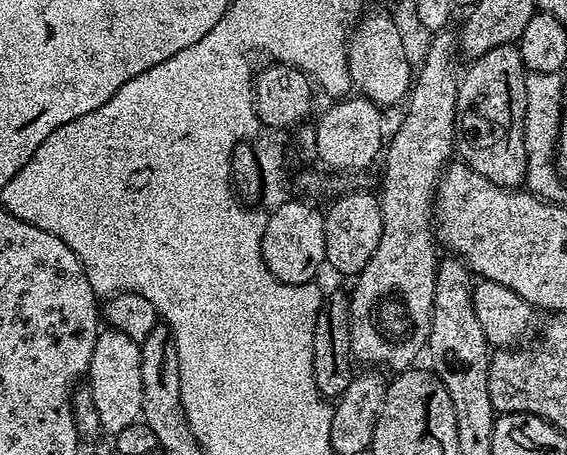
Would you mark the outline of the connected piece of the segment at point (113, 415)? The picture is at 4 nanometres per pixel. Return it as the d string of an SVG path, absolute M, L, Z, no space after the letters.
M112 327L100 331L93 346L93 358L87 367L85 384L93 396L93 406L97 410L104 433L114 434L125 430L125 426L142 417L139 346L140 341L129 338L129 334L118 332Z

